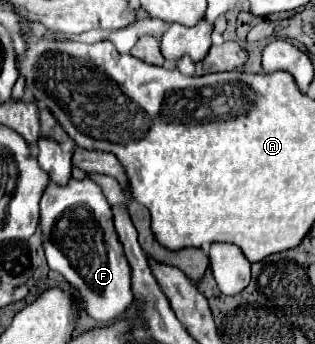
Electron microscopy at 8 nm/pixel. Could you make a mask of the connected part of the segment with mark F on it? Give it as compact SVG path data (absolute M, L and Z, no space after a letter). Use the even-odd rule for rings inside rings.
M74 178L66 188L48 184L40 200L40 224L48 266L60 272L80 292L88 316L98 324L118 320L132 306L134 294L130 286L130 266L116 236L114 216L102 188L92 180L80 182Z

